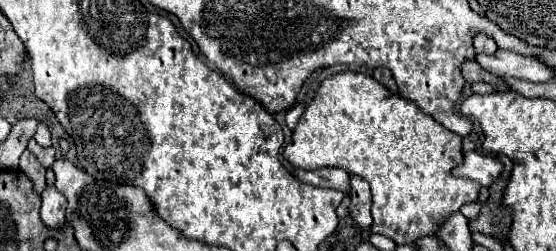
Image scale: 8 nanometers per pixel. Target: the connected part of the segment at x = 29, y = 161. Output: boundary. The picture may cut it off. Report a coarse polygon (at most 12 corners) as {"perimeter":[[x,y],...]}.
{"perimeter":[[26,149],[22,153],[22,173],[26,173],[38,193],[46,187],[46,169]]}

